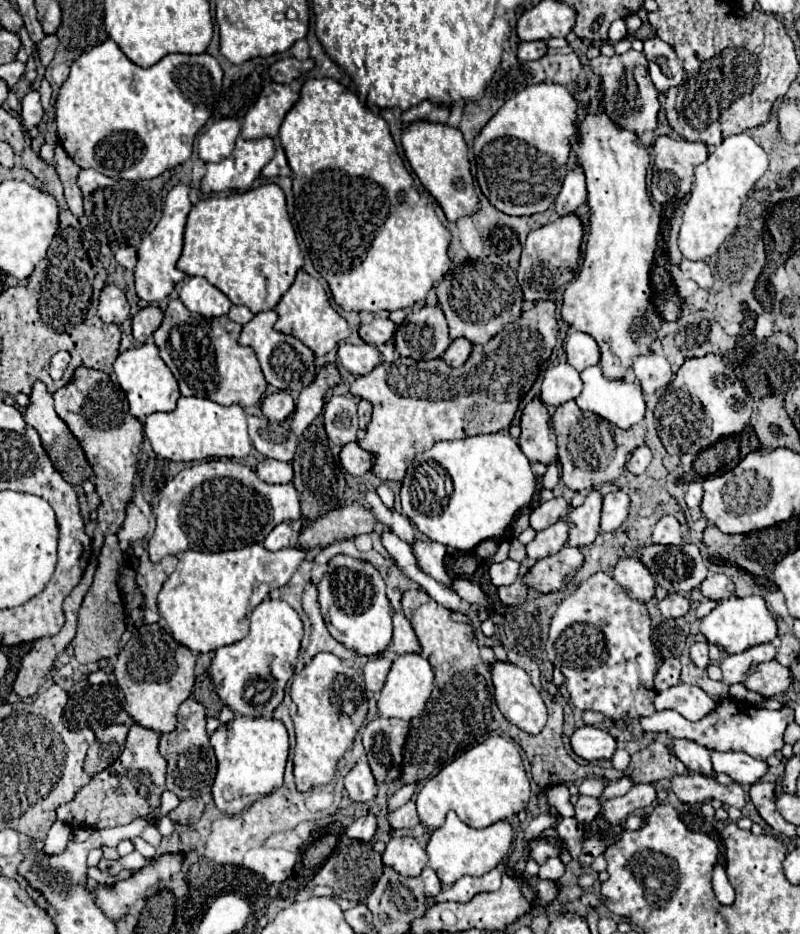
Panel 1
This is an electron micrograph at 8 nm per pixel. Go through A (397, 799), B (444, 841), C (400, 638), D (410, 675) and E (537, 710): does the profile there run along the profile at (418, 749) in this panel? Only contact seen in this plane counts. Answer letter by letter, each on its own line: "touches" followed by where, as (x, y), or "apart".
A: touches (409, 785)
B: apart
C: touches (412, 627)
D: touches (432, 686)
E: touches (492, 685)

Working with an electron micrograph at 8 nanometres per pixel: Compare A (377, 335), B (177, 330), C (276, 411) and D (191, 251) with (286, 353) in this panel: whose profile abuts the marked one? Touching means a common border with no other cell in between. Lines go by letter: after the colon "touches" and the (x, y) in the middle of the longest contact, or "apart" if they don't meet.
A: apart
B: touches (255, 354)
C: touches (286, 390)
D: touches (264, 310)

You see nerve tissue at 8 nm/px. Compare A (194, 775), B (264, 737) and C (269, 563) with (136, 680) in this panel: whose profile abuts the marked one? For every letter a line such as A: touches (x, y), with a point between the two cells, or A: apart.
A: touches (176, 717)
B: apart
C: touches (176, 640)

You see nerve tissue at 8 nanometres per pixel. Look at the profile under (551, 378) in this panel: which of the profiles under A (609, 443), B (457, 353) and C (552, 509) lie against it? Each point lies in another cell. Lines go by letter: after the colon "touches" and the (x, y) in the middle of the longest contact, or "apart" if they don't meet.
A: touches (566, 402)
B: apart
C: apart

